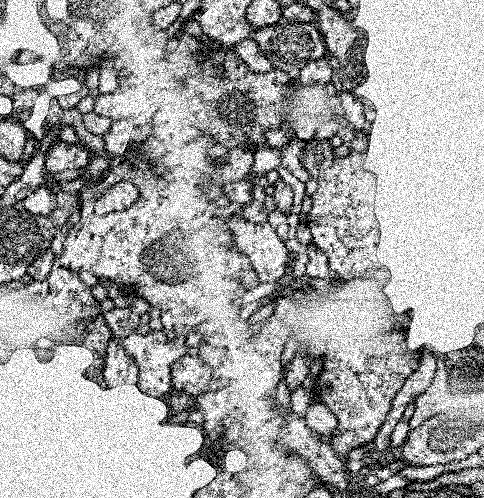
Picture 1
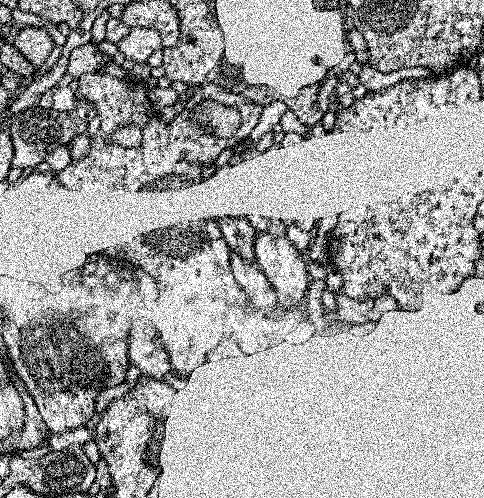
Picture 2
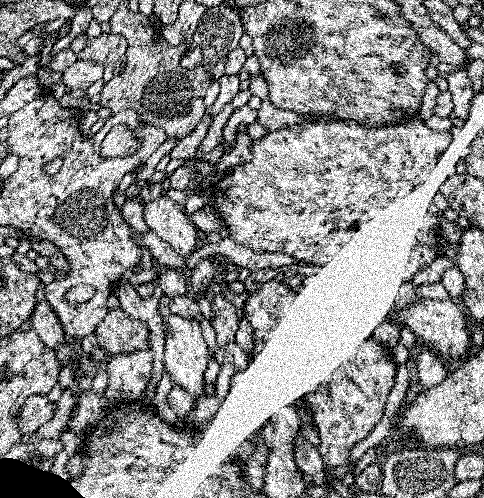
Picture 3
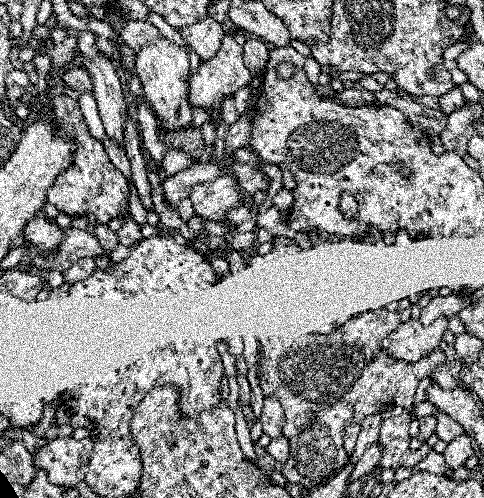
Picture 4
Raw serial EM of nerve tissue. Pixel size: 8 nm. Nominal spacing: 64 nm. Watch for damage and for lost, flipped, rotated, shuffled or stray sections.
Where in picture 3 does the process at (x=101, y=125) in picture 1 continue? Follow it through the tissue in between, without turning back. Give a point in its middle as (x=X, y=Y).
(x=61, y=62)

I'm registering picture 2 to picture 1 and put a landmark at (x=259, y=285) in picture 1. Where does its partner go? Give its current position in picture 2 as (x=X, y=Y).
(x=273, y=305)

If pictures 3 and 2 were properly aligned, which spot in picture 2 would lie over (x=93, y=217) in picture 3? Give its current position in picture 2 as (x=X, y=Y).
(x=189, y=231)

